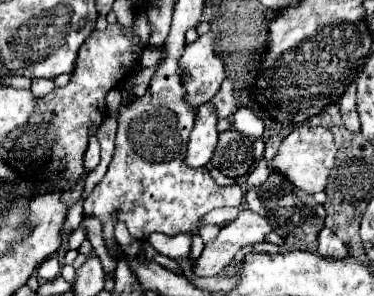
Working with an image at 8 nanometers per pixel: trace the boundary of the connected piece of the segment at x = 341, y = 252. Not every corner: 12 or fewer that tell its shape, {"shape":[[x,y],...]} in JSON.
{"shape":[[328,228],[318,234],[318,254],[340,260],[346,244]]}

